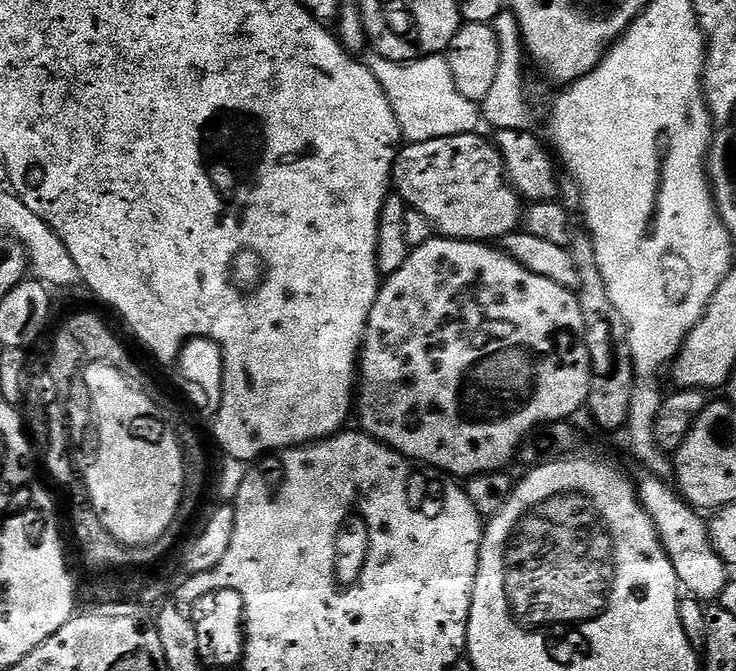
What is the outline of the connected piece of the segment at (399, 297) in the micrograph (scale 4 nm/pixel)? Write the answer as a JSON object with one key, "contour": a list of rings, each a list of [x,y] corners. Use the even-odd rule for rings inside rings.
{"contour":[[[433,238],[421,248],[411,249],[406,262],[400,269],[387,277],[380,285],[374,306],[370,310],[368,325],[364,331],[364,343],[358,357],[358,412],[360,424],[369,436],[387,444],[403,456],[429,468],[439,468],[441,472],[453,477],[471,478],[481,472],[499,472],[508,459],[517,455],[524,443],[524,437],[535,432],[541,424],[554,424],[567,421],[576,411],[588,403],[590,394],[590,354],[584,345],[584,323],[580,303],[576,301],[576,292],[571,288],[558,286],[550,278],[530,274],[526,266],[514,262],[499,247],[488,242],[475,240],[450,240]]]}

